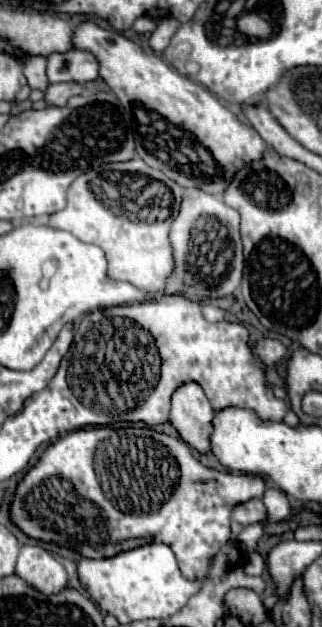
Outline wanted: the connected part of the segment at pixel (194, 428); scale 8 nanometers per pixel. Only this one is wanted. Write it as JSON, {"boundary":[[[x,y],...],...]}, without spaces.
{"boundary":[[[197,383],[181,385],[171,399],[171,425],[179,437],[201,455],[211,451],[213,409]]]}

